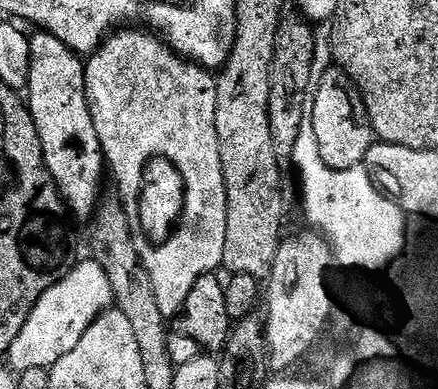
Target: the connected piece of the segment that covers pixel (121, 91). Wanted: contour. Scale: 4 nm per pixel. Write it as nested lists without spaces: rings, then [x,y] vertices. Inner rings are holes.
[[[120,27],[105,37],[104,44],[87,58],[84,67],[84,86],[88,96],[90,115],[94,119],[94,131],[98,131],[100,146],[104,152],[110,177],[116,180],[118,196],[125,205],[135,201],[136,185],[141,168],[145,166],[148,153],[167,154],[183,170],[182,180],[186,181],[186,209],[180,214],[171,240],[162,247],[145,247],[136,243],[140,262],[148,272],[154,289],[158,311],[166,319],[175,318],[184,306],[190,287],[199,277],[216,273],[220,264],[225,264],[226,243],[226,185],[222,175],[222,159],[218,151],[218,131],[214,127],[214,111],[218,91],[216,77],[204,66],[189,61],[175,53],[155,32],[143,33],[136,27]]]

